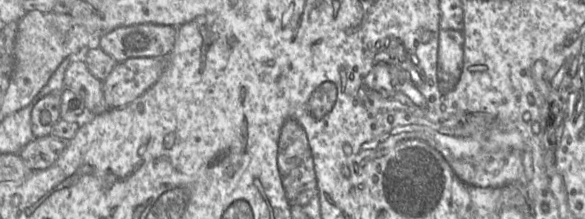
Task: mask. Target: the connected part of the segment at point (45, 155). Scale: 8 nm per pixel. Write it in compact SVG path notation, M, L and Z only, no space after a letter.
M52 135L34 138L22 148L19 156L32 171L45 170L58 160L68 142Z

